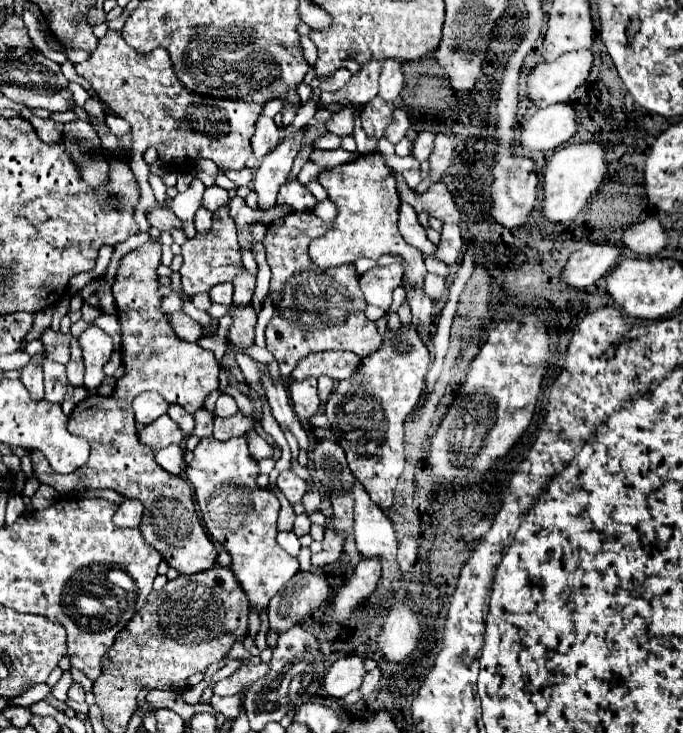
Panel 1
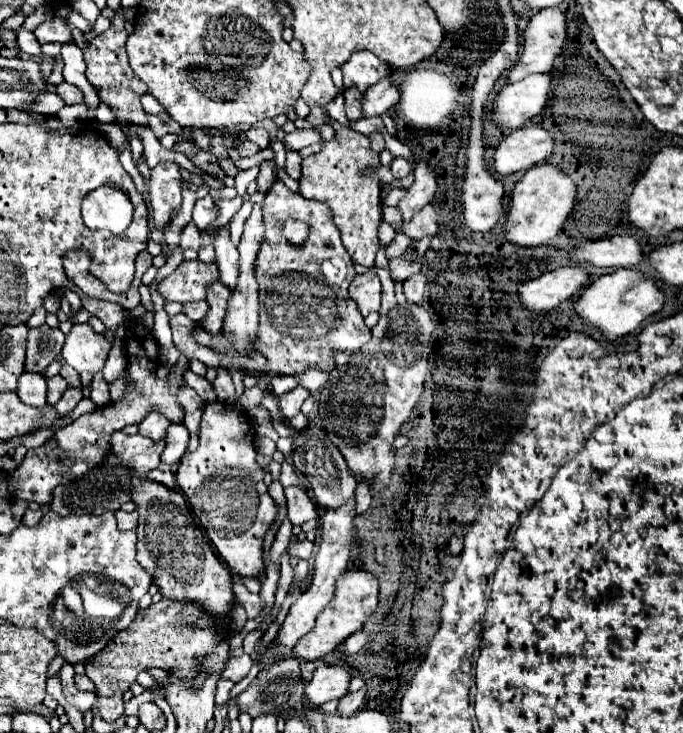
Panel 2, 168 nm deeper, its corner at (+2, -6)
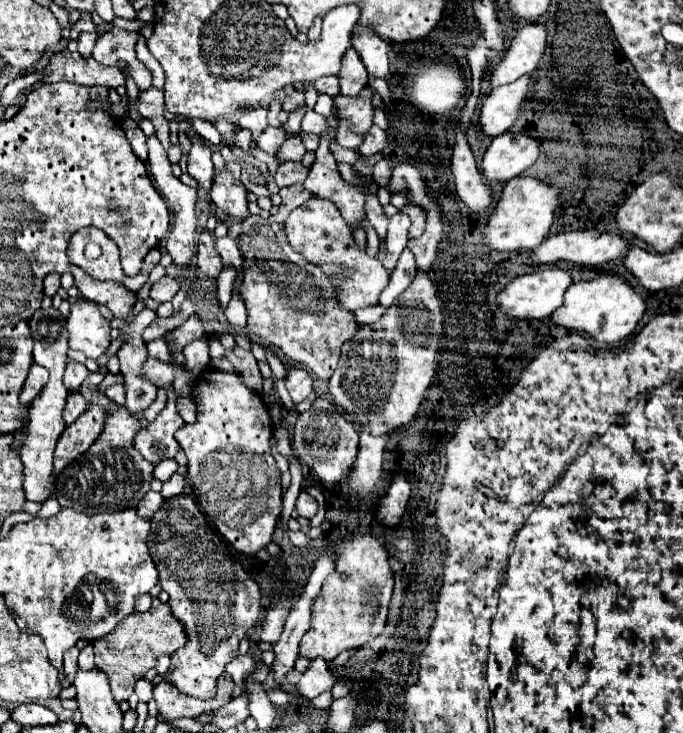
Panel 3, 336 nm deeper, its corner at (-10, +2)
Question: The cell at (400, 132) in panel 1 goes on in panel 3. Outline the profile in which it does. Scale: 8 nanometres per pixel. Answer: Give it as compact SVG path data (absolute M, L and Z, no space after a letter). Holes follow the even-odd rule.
M376 124L366 132L366 138L362 142L362 146L358 148L364 156L372 156L372 154L378 154L386 148L386 132L382 128L378 128Z

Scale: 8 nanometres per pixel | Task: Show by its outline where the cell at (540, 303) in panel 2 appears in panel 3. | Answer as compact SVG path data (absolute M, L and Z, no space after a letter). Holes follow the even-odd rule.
M558 266L542 268L542 270L536 270L532 274L524 274L524 276L518 276L516 280L512 280L496 296L496 302L512 318L534 318L534 320L540 320L540 318L550 316L562 304L562 296L564 296L564 292L568 290L568 286L572 282L574 280L572 280L570 270L564 270L564 268L558 268Z

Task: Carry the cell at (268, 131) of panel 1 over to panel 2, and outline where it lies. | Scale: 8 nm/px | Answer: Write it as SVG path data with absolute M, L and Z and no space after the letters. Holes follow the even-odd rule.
M250 128L250 130L246 132L246 140L258 144L262 150L268 148L268 132L266 132L264 128Z

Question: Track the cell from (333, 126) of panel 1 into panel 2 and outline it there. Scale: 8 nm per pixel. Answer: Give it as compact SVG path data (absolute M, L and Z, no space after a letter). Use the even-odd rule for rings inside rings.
M294 130L292 134L286 134L282 140L286 152L290 152L290 150L298 152L314 142L320 142L320 134L316 130Z

